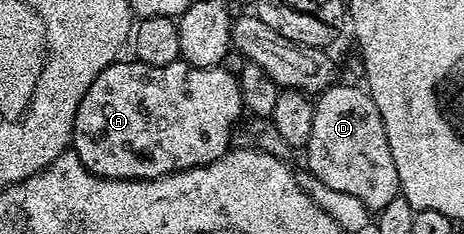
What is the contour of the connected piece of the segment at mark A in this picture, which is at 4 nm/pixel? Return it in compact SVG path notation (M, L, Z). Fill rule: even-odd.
M135 60L123 61L112 62L101 76L97 76L97 80L93 80L93 84L89 84L89 92L85 92L73 120L73 153L79 157L81 164L85 164L85 168L89 168L89 172L102 178L160 178L178 170L204 166L228 153L231 132L245 114L242 90L234 73L230 74L223 66L197 68L182 60L167 67L150 66ZM163 94L167 97L168 108L179 113L179 123L168 128L167 138L163 138L163 130L157 123L143 123L143 113L153 113Z

